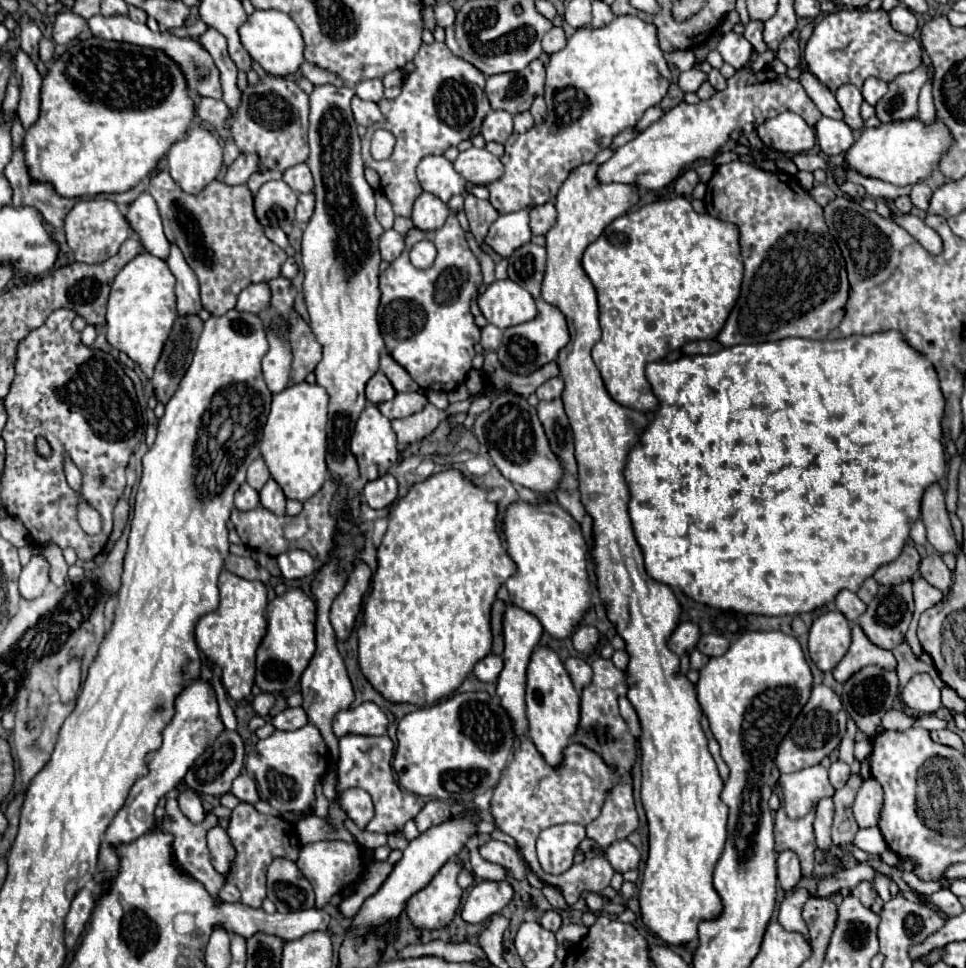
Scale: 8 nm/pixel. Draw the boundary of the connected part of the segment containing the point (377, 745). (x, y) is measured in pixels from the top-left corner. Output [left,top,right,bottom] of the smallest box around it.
[337,735,425,833]

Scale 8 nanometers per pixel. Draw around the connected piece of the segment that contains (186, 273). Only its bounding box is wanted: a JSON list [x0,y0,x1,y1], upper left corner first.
[167,243,201,315]

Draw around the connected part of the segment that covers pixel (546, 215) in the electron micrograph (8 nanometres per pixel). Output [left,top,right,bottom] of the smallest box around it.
[529,203,555,235]

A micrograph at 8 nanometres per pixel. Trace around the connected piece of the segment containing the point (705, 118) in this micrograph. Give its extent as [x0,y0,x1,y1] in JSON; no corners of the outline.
[597,65,823,189]

